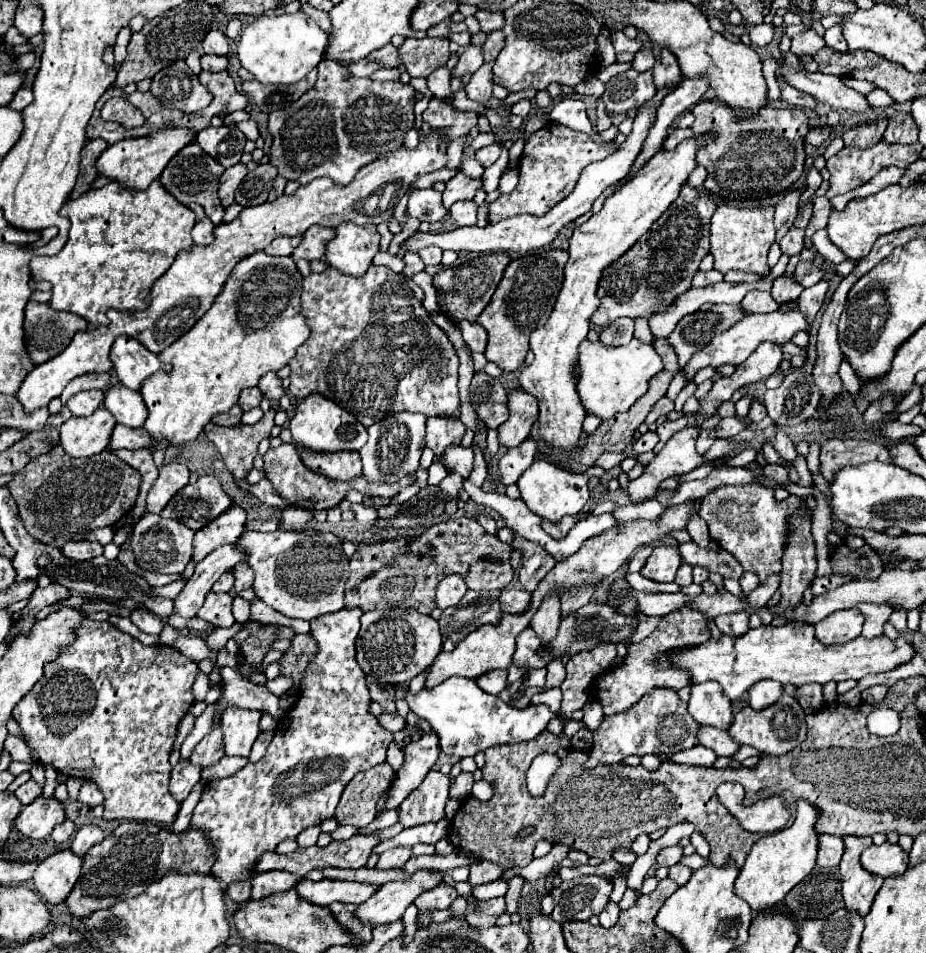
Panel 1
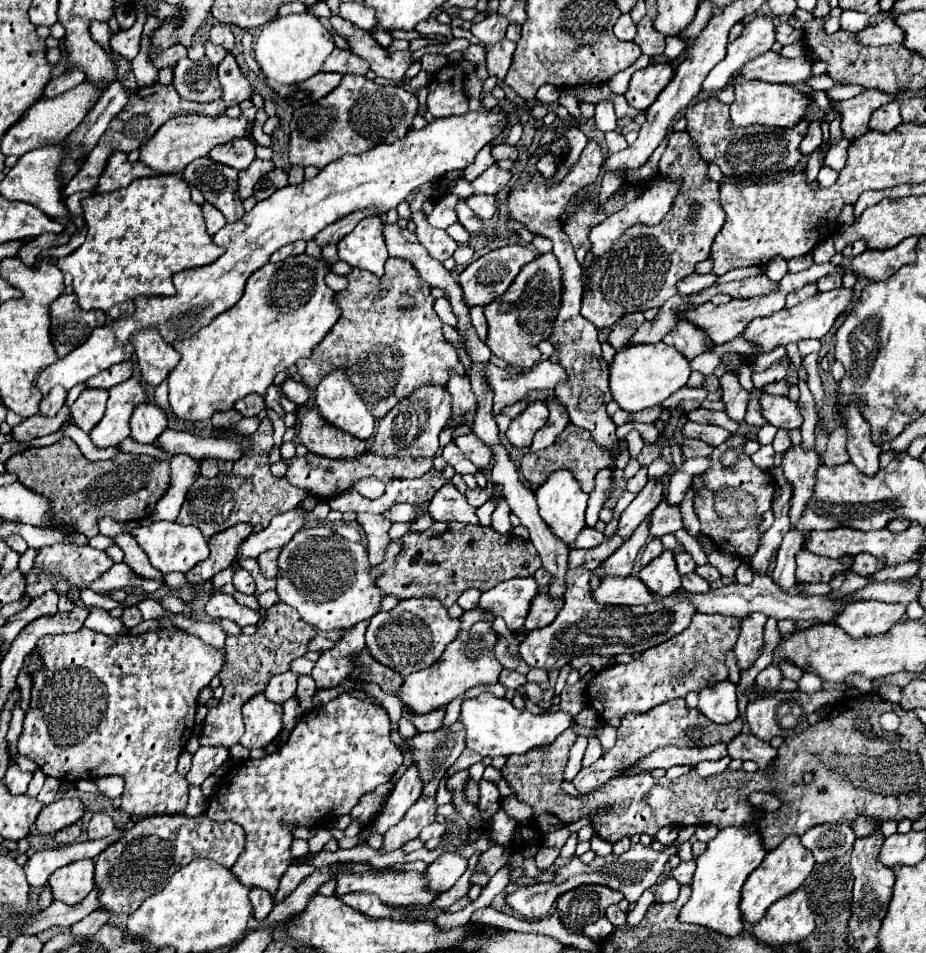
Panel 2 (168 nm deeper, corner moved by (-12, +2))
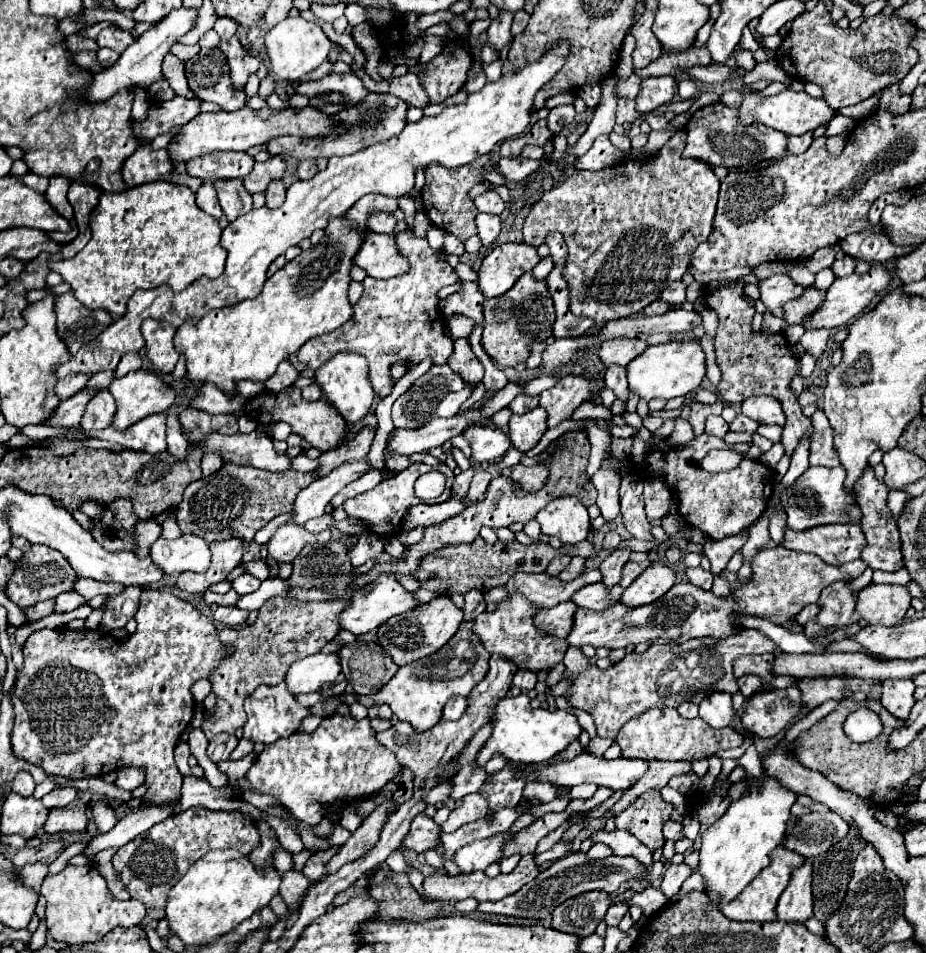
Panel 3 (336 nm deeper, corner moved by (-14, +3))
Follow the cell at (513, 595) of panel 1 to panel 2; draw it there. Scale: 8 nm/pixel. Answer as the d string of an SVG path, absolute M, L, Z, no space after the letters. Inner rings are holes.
M540 593L538 597L534 597L534 601L530 605L530 613L524 623L526 631L550 625L550 621L554 621L554 617L558 615L560 609L562 609L562 601L554 601L546 593Z

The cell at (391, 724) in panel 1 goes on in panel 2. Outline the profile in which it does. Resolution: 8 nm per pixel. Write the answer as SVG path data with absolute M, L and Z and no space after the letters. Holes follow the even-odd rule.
M446 707L436 709L434 713L426 713L426 715L418 715L418 713L408 713L406 717L410 719L410 723L418 729L418 731L436 731L442 727L442 717L444 717Z

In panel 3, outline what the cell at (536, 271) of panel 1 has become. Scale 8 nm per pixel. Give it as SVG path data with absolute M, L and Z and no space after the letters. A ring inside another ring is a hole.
M528 272L520 276L520 280L504 296L484 302L482 348L500 368L512 368L528 360L532 344L546 342L552 336L552 324L554 324L554 304L548 294L546 282L536 280L532 272Z

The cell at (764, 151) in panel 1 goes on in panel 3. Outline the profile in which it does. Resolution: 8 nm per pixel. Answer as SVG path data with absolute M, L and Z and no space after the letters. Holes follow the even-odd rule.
M722 102L704 106L692 114L692 118L686 124L688 132L688 144L682 152L684 158L696 158L710 166L726 166L732 168L738 162L762 162L762 160L778 160L786 156L786 144L788 136L772 130L764 124L740 124L736 116L736 108L728 108Z

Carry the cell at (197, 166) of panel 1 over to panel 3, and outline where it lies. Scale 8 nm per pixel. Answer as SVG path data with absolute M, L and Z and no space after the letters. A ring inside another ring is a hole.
M218 180L214 182L220 206L228 222L252 210L252 196L246 192L242 180Z

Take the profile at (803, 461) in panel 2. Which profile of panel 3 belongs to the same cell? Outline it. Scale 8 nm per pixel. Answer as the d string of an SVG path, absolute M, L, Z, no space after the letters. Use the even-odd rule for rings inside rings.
M732 282L726 286L718 286L714 290L706 288L704 290L704 300L706 306L712 308L718 316L718 330L714 338L714 348L716 348L716 360L722 370L722 380L716 386L718 396L722 402L734 404L734 402L744 402L748 396L754 394L766 394L774 396L784 410L786 424L782 432L782 444L786 448L786 454L792 456L796 444L800 442L802 434L812 428L812 420L804 418L802 408L798 404L798 396L792 392L790 382L798 372L798 360L794 358L790 344L786 340L784 332L768 334L760 330L758 334L752 330L752 316L754 308L746 302L744 298L744 282Z

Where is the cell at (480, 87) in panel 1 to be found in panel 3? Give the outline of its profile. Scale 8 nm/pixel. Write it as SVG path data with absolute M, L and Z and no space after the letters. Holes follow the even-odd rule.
M498 12L496 20L492 20L492 24L490 24L490 28L488 28L488 40L490 40L498 50L502 50L502 48L506 46L506 42L512 38L512 34L510 34L512 18L514 18L514 14L510 14L510 12Z

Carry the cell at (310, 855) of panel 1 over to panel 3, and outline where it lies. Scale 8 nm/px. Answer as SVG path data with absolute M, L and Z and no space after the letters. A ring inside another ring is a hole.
M418 814L414 820L412 820L412 826L410 826L410 834L404 838L404 846L414 850L416 854L422 854L424 850L434 850L440 846L440 832L442 828L432 820L428 818L426 814Z

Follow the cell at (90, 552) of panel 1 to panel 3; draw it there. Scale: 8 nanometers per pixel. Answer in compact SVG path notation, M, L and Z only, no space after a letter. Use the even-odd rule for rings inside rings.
M32 544L30 550L24 552L22 560L16 562L16 572L10 576L8 586L12 582L18 582L18 580L32 580L32 582L30 584L18 584L18 594L16 594L14 604L18 604L20 608L30 608L40 600L56 598L60 592L72 590L72 584L76 580L76 572L72 572L72 566L68 566L68 562L64 560L64 556L60 556L60 552L56 552L48 546L42 546L42 544Z

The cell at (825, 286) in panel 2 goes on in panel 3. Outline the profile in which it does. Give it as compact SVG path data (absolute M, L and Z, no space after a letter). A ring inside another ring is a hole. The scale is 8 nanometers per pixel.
M844 256L842 260L836 260L834 262L834 276L838 276L838 278L842 278L842 276L850 276L852 272L854 272L854 268L856 268L856 258L852 258L852 256Z

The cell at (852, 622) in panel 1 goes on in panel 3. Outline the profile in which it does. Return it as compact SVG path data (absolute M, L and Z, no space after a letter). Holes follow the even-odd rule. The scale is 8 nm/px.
M870 584L862 592L858 592L856 612L868 624L876 626L896 626L906 610L910 608L910 592L906 586L894 584Z

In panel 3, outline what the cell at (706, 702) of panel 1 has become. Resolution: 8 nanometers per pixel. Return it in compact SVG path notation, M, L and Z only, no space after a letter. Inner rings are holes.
M712 692L700 704L698 716L712 728L728 726L732 718L732 696L726 692Z

